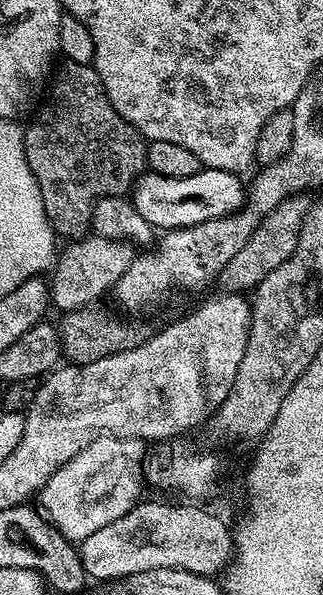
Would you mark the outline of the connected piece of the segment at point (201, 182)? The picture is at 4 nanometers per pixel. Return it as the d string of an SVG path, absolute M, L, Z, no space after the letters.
M202 168L195 176L159 176L146 172L133 183L131 201L133 206L153 226L154 231L178 230L207 220L236 214L245 205L247 186L241 174L232 174L226 170Z

